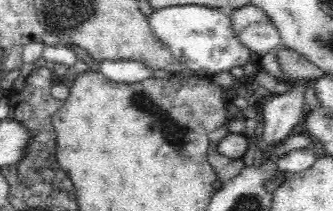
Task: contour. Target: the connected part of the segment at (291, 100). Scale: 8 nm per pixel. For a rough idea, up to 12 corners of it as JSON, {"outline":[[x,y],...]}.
{"outline":[[299,80],[262,106],[265,152],[293,134],[311,83]]}

